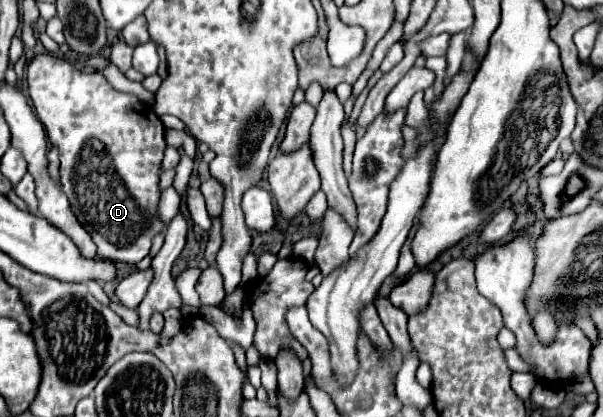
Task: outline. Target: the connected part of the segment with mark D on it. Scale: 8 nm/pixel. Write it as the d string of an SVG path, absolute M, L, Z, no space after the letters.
M38 54L32 58L32 62L28 64L28 72L26 72L26 78L28 78L28 92L30 92L30 98L32 98L32 104L34 104L34 110L36 110L36 116L38 120L44 124L46 128L46 134L50 134L50 144L56 146L60 150L60 184L62 184L62 190L72 206L72 212L74 216L78 218L78 222L84 226L84 230L92 236L94 244L98 246L98 258L100 260L108 260L108 262L126 262L126 264L136 264L140 262L144 256L148 256L150 248L152 248L152 240L156 234L164 232L166 230L166 224L164 222L158 222L158 198L160 198L160 188L158 188L158 182L160 182L160 174L162 174L162 158L164 158L164 148L166 148L166 140L164 140L164 124L160 122L160 118L154 114L152 106L140 102L136 96L132 94L122 94L122 92L116 92L102 74L98 72L92 72L92 74L82 74L80 70L76 70L70 62L62 60L62 58L56 58L52 54Z

